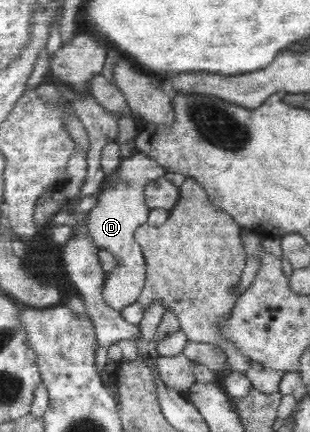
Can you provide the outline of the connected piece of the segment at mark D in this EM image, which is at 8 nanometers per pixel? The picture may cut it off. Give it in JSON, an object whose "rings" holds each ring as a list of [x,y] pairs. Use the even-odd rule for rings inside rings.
{"rings":[[[99,192],[98,204],[88,212],[87,235],[92,239],[92,243],[98,249],[109,251],[116,260],[119,260],[118,268],[107,273],[104,282],[102,298],[108,306],[111,306],[115,311],[121,311],[122,308],[136,302],[138,295],[142,292],[146,280],[146,260],[143,256],[141,247],[137,244],[134,238],[134,231],[137,231],[142,224],[146,224],[150,214],[150,208],[145,202],[145,192]]]}

